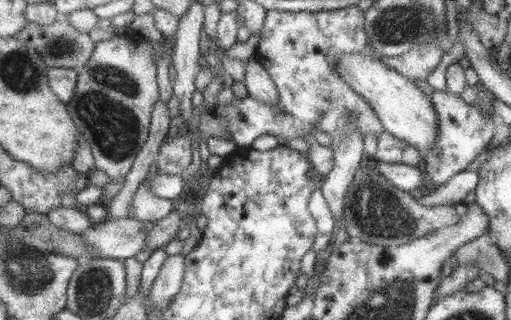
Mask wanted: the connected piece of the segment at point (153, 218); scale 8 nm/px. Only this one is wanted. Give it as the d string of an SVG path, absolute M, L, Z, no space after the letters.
M148 175L142 187L136 192L130 218L136 218L144 223L158 223L175 209L177 201L158 197L151 191L152 180L153 175Z

